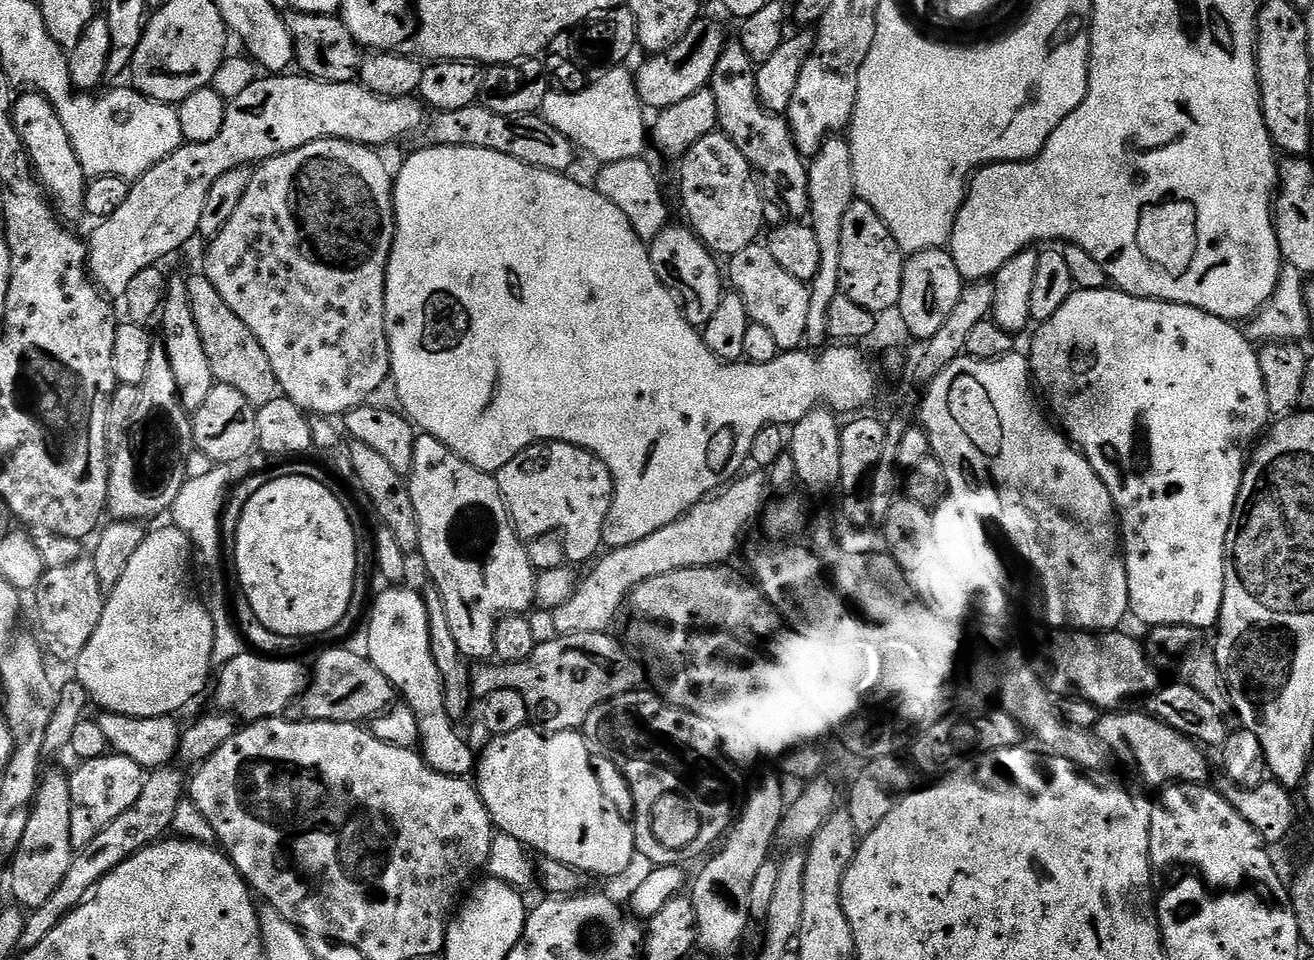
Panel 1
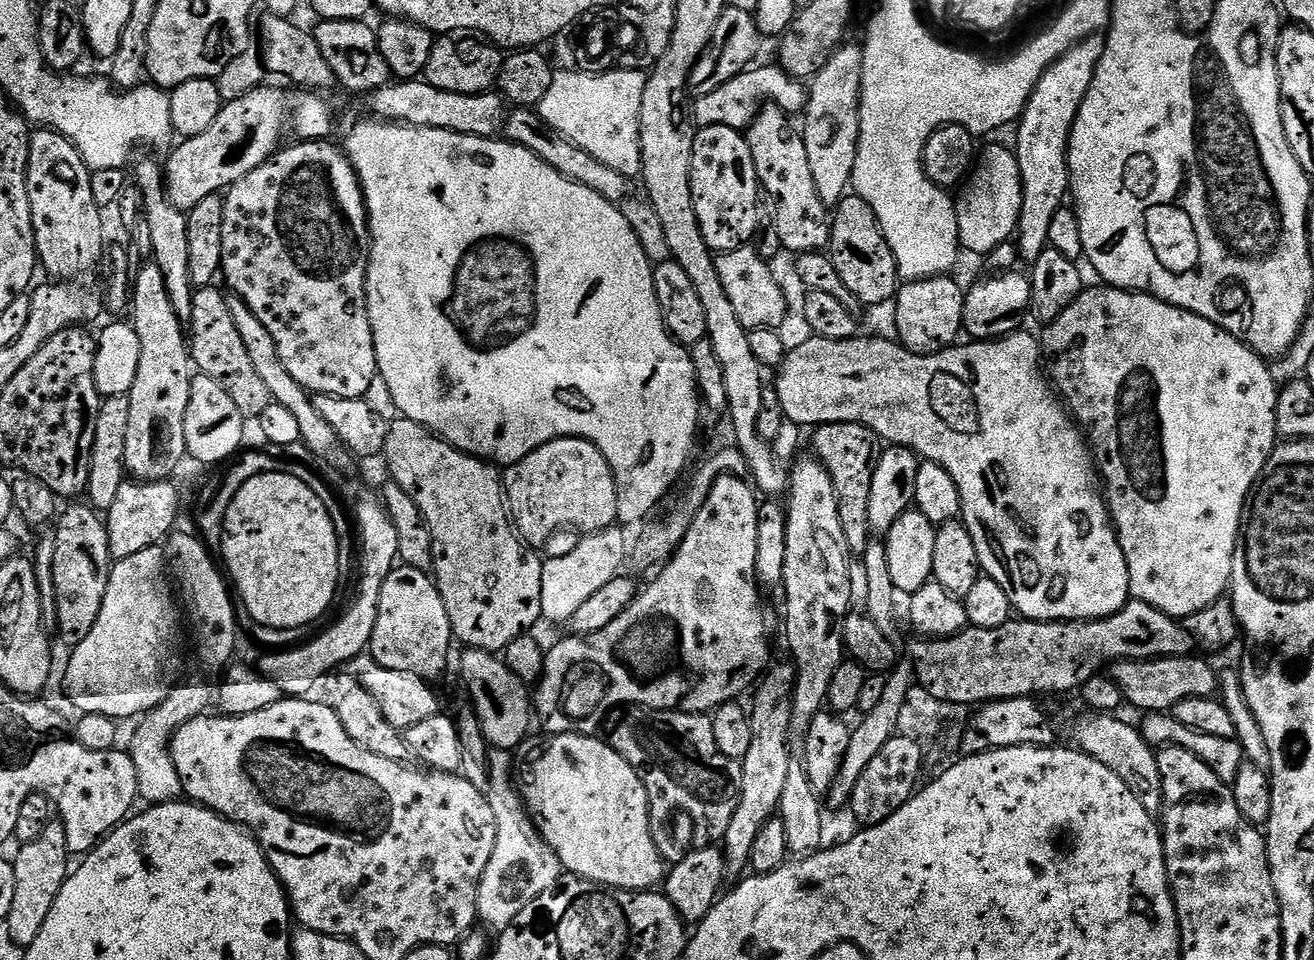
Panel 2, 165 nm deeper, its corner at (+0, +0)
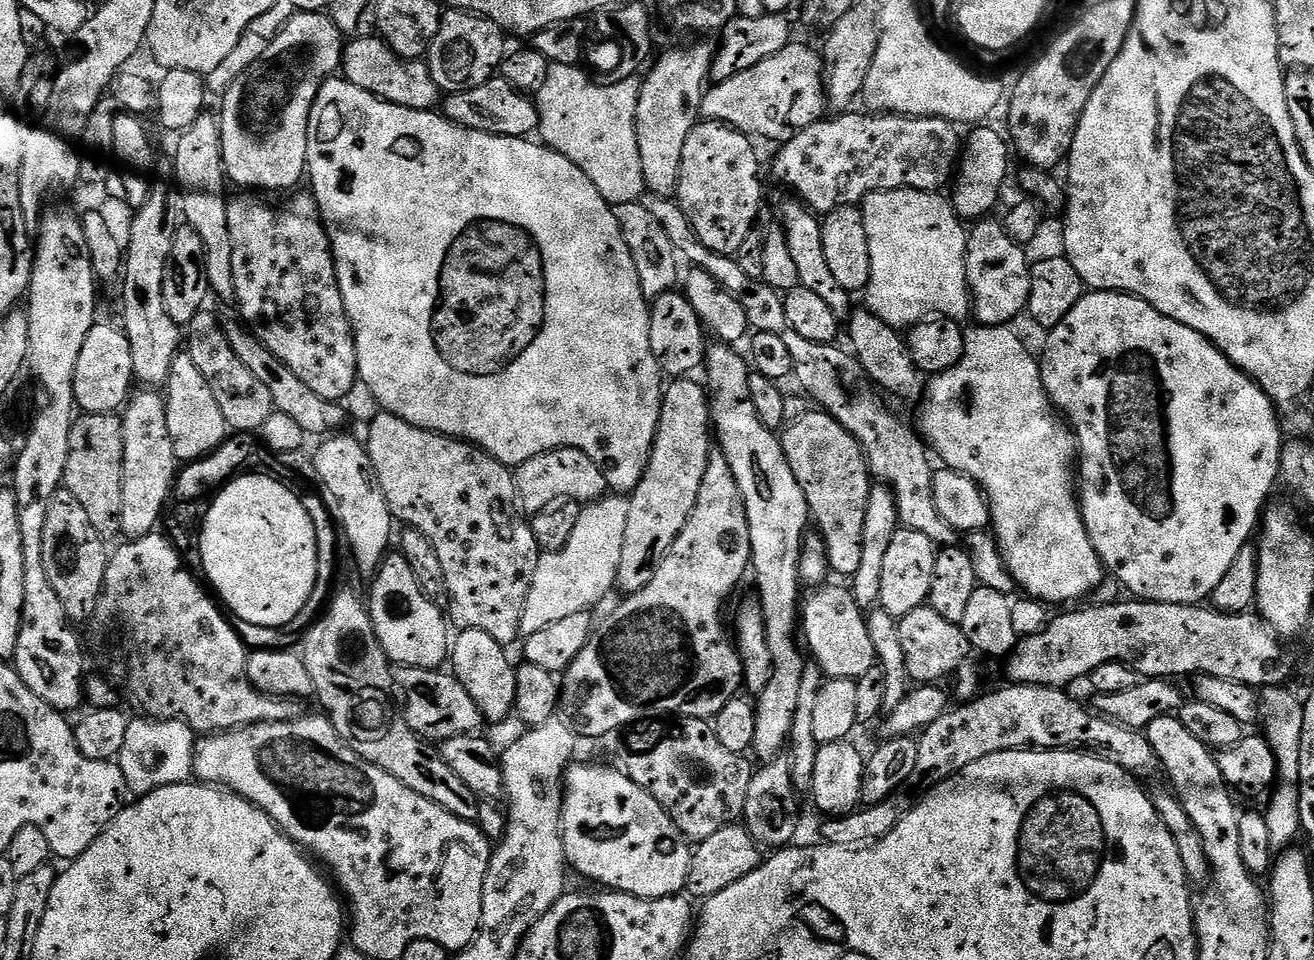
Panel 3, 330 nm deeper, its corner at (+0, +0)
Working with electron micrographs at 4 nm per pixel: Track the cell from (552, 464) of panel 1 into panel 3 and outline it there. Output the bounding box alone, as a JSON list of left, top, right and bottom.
[515,447,608,516]

